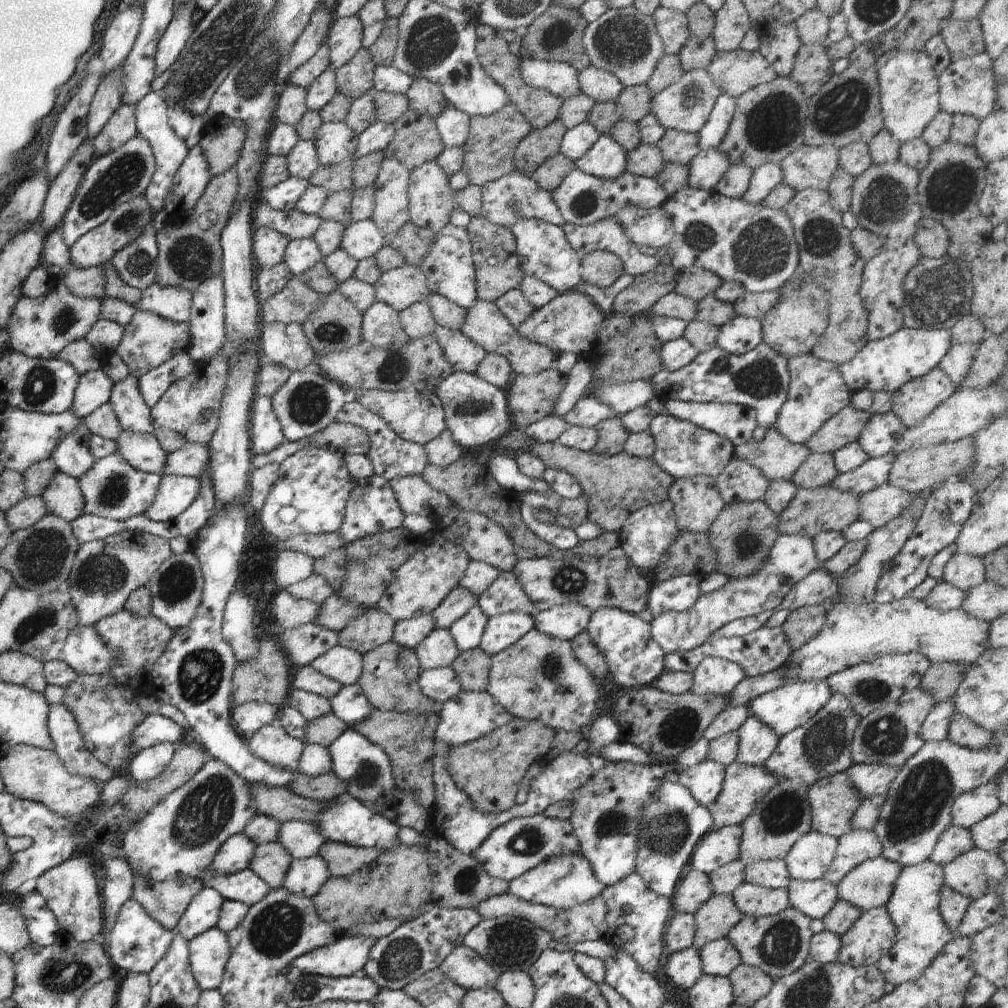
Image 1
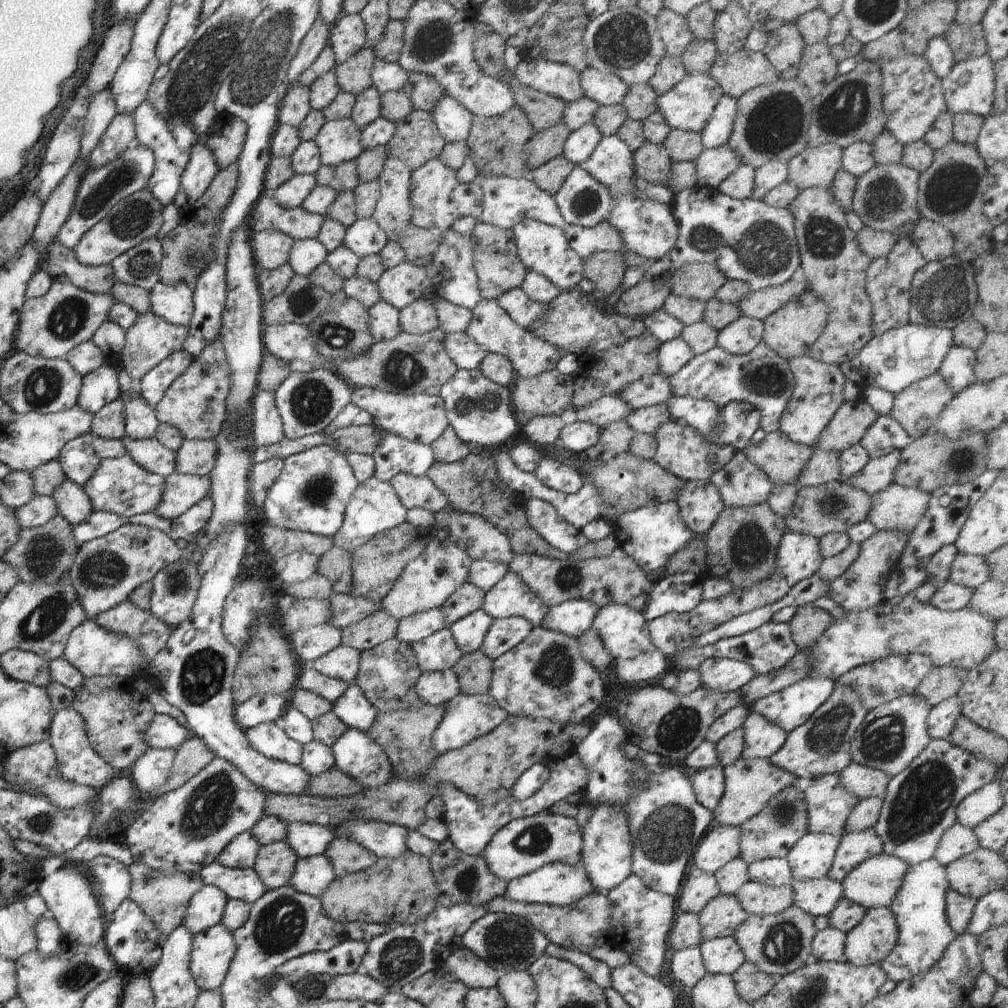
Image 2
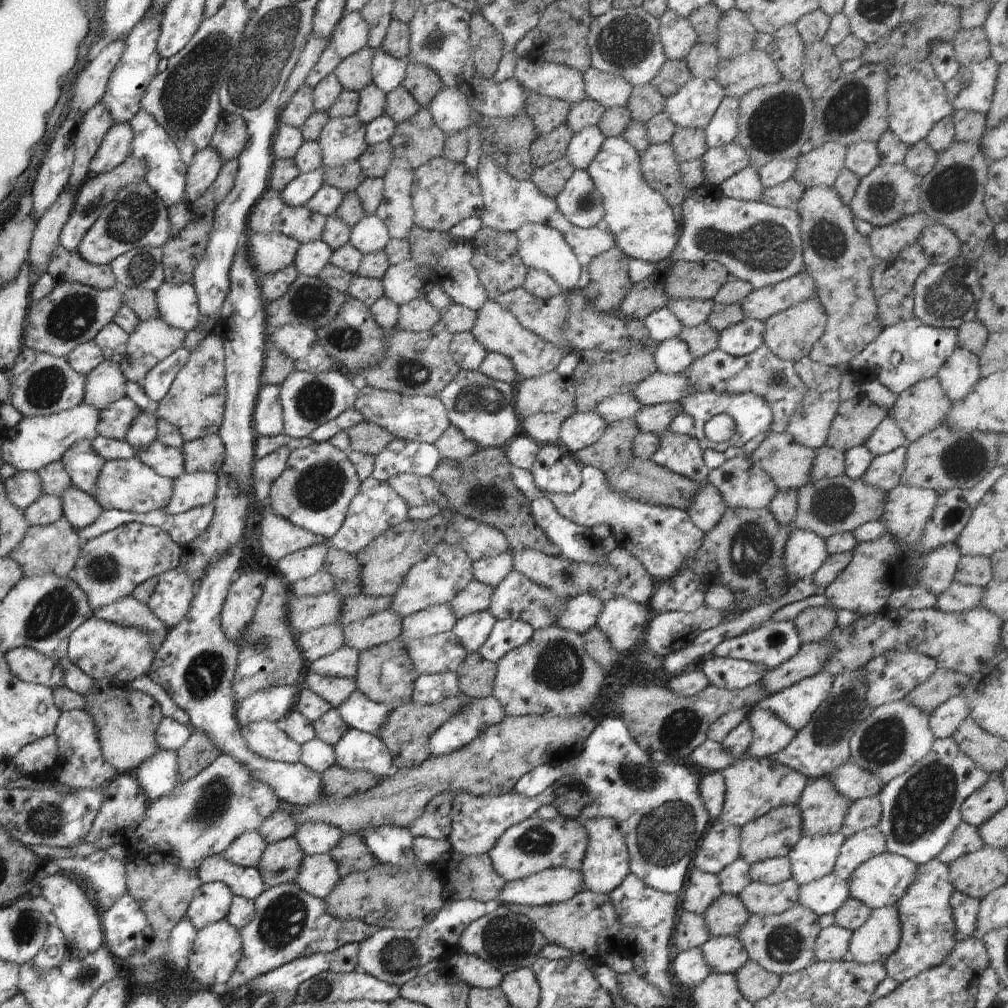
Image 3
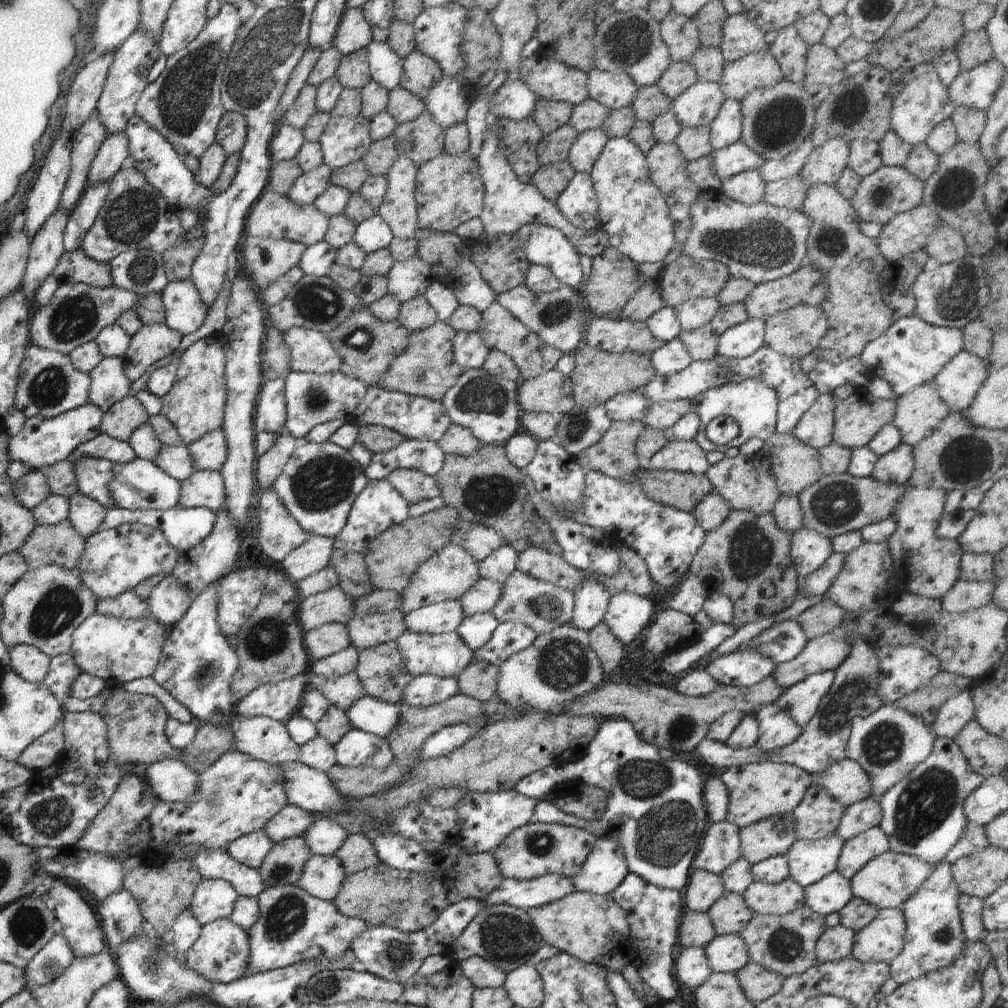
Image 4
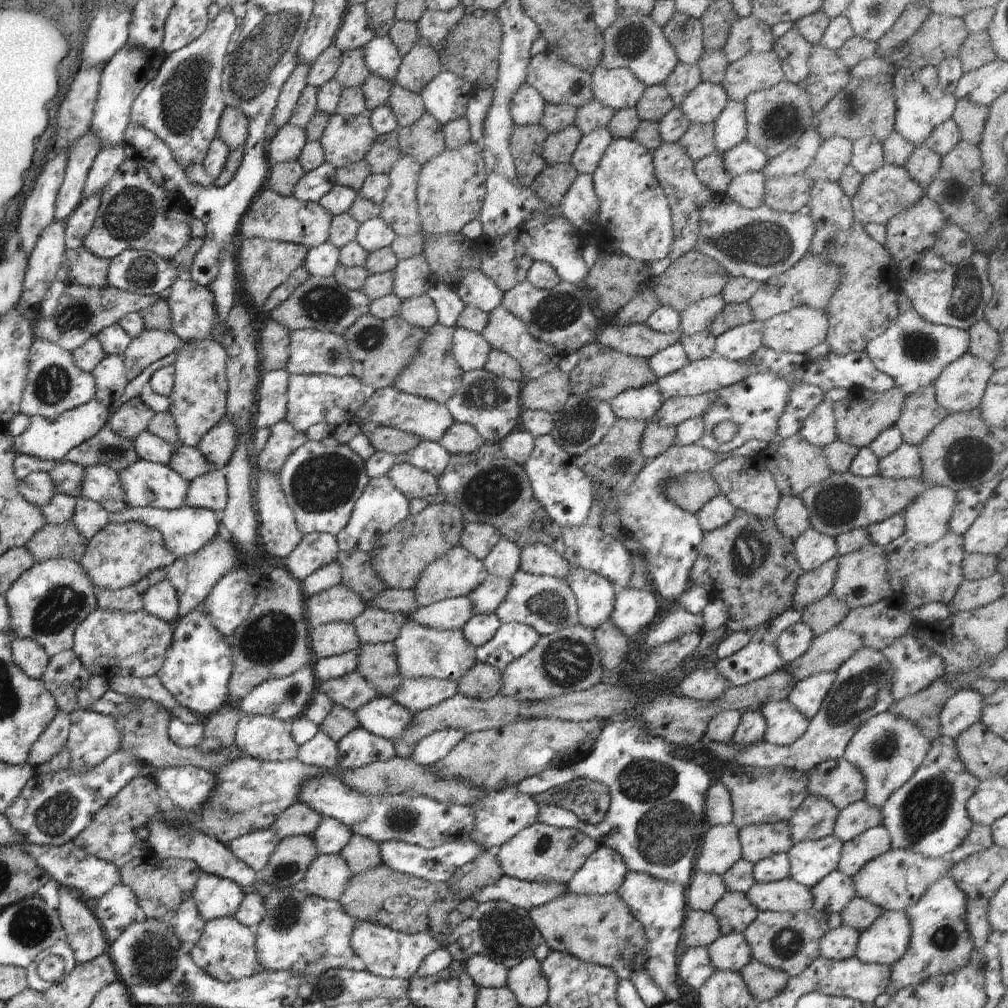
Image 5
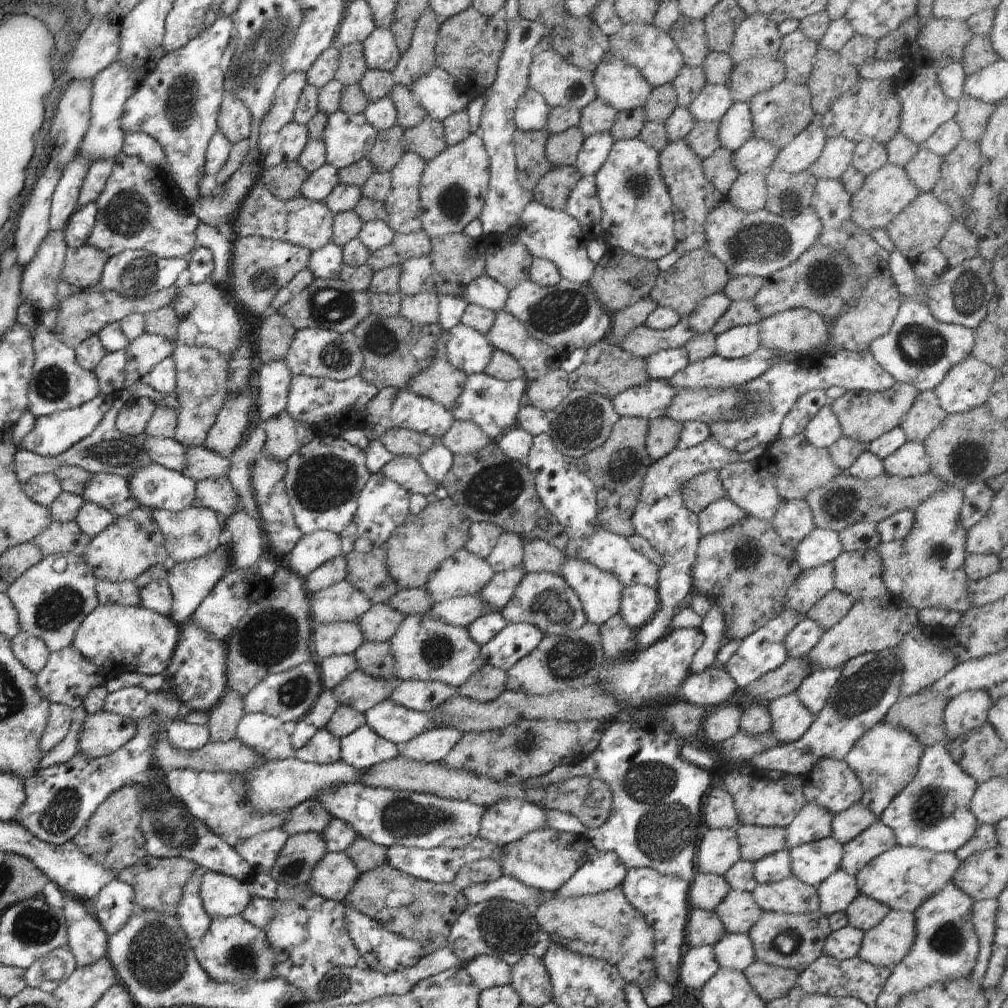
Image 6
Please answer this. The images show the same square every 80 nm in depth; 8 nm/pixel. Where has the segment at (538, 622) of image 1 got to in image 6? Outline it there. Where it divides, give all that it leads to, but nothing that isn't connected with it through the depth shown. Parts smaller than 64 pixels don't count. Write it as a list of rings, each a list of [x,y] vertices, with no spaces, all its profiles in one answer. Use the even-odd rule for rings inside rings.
[[[566,558],[561,576],[578,595],[588,623],[600,626],[619,611],[624,586],[617,575]]]

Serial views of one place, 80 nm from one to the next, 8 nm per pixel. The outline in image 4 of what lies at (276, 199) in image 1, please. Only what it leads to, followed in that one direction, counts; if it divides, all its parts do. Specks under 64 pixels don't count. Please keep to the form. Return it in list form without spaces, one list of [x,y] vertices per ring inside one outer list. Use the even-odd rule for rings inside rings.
[[[322,164],[318,168],[306,171],[299,176],[288,191],[287,197],[296,204],[310,205],[316,200],[320,193],[323,193],[331,184],[329,176],[331,168]]]

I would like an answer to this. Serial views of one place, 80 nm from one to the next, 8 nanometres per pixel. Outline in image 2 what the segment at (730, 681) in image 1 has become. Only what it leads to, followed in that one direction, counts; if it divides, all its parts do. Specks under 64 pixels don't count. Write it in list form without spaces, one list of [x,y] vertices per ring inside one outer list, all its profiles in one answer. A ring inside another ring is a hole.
[[[722,657],[703,660],[697,671],[701,674],[702,686],[700,687],[722,693],[738,691],[741,686],[756,676],[748,663]]]

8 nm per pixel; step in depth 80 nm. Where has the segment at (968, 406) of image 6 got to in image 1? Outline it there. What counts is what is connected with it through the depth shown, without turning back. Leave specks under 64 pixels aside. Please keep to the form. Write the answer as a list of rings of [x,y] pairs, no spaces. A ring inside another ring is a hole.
[[[978,343],[952,344],[939,362],[939,367],[956,386],[964,380],[970,370],[978,349]]]

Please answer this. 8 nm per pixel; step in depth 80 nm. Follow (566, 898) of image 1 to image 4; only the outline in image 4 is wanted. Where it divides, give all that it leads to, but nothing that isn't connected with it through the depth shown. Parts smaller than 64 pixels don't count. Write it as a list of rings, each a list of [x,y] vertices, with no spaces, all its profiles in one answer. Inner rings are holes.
[[[548,873],[530,880],[502,879],[500,886],[495,888],[484,902],[487,905],[510,905],[528,910],[530,907],[538,908],[568,896],[575,890],[573,877],[562,876],[560,873]]]

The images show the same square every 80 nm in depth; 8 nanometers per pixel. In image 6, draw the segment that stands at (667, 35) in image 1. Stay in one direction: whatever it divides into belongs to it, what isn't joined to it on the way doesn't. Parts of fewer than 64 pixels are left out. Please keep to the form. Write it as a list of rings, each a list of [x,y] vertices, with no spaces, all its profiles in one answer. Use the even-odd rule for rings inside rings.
[[[681,16],[670,28],[668,36],[676,43],[685,65],[703,65],[706,55],[710,52],[703,21]]]

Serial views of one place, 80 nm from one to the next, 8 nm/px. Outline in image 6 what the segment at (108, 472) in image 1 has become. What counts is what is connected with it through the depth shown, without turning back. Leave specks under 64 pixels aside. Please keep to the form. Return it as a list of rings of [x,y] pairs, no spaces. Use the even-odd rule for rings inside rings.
[[[161,464],[137,468],[127,481],[132,498],[140,507],[178,512],[193,506],[196,481]]]

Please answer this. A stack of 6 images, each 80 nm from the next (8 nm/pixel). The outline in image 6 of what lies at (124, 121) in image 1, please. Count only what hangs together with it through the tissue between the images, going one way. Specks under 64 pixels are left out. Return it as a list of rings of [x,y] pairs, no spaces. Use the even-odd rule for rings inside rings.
[[[102,157],[90,164],[79,192],[78,207],[95,202],[100,196],[100,192],[104,190],[106,181],[112,174],[113,166],[116,163],[117,160],[114,157]]]

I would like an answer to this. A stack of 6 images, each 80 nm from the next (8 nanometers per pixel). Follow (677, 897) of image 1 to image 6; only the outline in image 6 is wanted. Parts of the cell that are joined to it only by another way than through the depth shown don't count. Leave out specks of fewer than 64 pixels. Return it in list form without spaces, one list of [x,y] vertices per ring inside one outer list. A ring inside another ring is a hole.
[[[697,873],[689,888],[690,907],[714,911],[731,889],[722,875]]]

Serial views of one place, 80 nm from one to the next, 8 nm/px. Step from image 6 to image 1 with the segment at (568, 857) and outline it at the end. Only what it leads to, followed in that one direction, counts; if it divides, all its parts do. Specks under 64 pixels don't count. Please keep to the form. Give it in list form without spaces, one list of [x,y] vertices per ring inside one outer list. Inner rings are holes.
[[[542,814],[518,817],[495,828],[473,855],[490,876],[510,882],[551,856],[578,850],[579,842],[569,821],[550,819]]]

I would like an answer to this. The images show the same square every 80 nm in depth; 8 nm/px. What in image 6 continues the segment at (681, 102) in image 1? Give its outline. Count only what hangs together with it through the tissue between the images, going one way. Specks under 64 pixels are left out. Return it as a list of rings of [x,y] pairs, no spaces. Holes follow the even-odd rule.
[[[706,84],[696,98],[686,107],[696,121],[711,123],[719,121],[734,103],[730,89],[726,85]]]

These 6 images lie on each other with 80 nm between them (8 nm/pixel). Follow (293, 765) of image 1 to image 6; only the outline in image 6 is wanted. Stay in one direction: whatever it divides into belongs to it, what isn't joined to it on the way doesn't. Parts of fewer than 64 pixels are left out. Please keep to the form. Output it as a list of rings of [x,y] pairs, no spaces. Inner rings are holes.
[[[245,713],[238,723],[236,737],[268,761],[295,756],[296,750],[283,722],[264,713]]]

